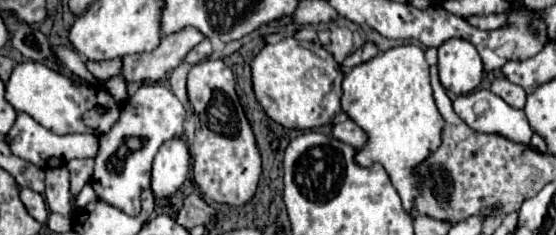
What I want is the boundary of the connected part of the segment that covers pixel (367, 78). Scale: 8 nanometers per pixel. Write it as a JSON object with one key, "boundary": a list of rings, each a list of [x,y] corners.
{"boundary":[[[402,45],[378,53],[344,75],[342,91],[342,109],[368,133],[368,143],[356,153],[356,163],[364,167],[372,163],[384,165],[402,197],[404,209],[412,211],[412,201],[418,195],[418,181],[412,171],[438,149],[444,127],[432,97],[430,65],[424,59],[424,51],[416,45]]]}

